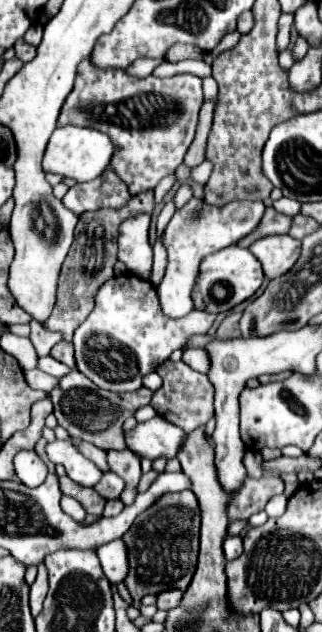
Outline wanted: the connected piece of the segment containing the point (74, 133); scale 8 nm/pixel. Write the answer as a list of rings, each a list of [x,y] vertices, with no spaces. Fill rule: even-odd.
[[[65,125],[65,127],[59,127],[53,131],[47,151],[45,151],[43,169],[63,175],[67,179],[91,181],[105,171],[111,157],[113,157],[113,141],[109,141],[109,137],[105,137],[105,133],[101,133],[97,129],[89,129],[89,127]]]

